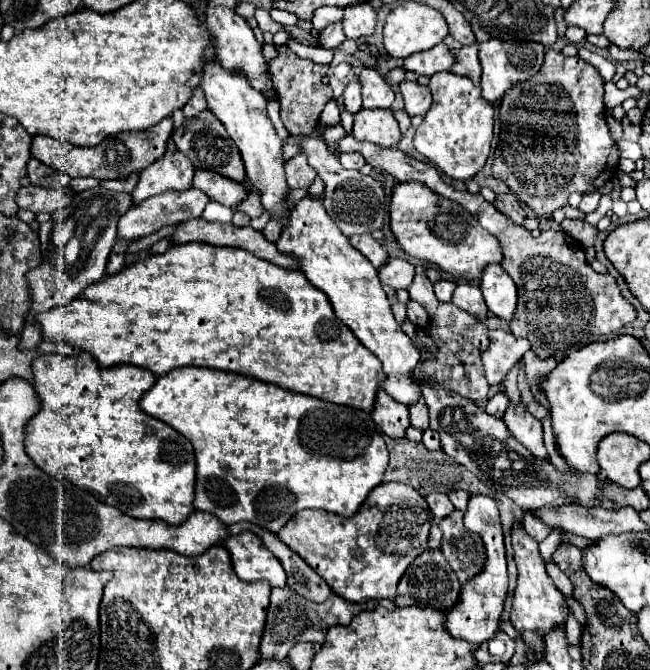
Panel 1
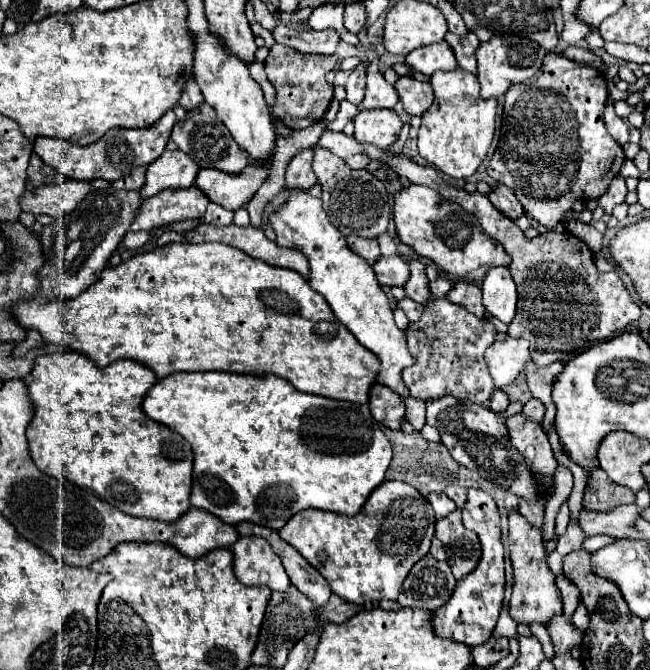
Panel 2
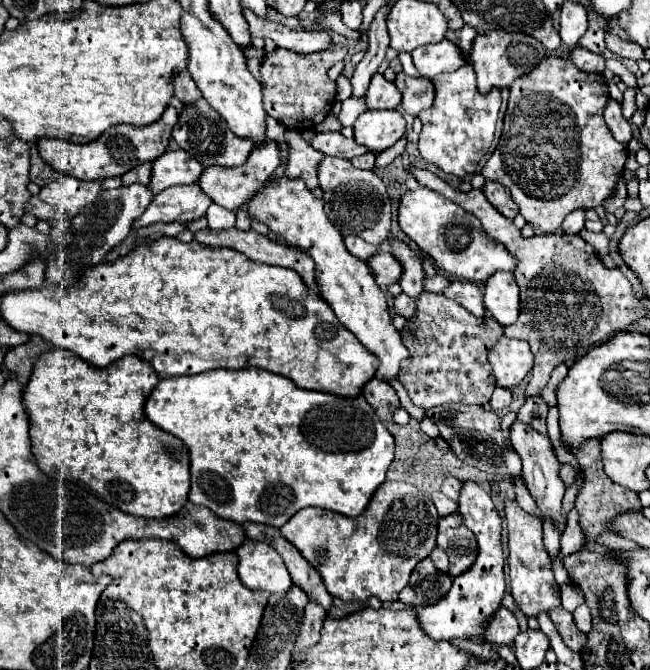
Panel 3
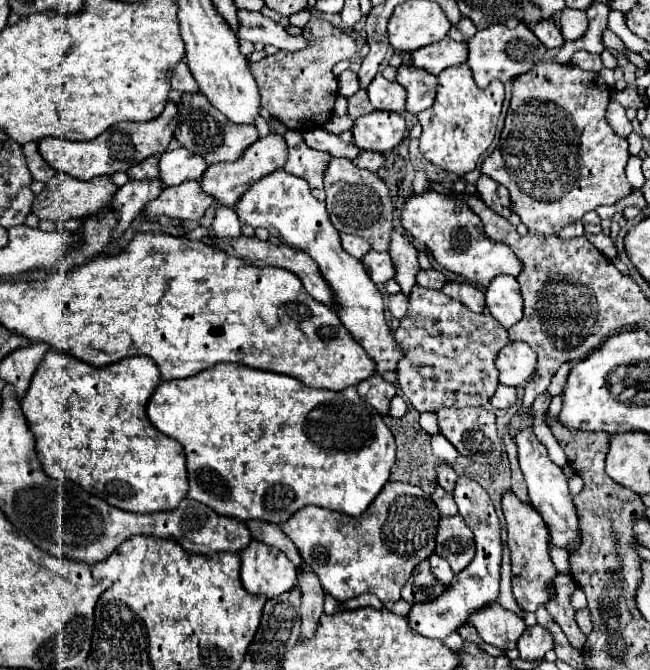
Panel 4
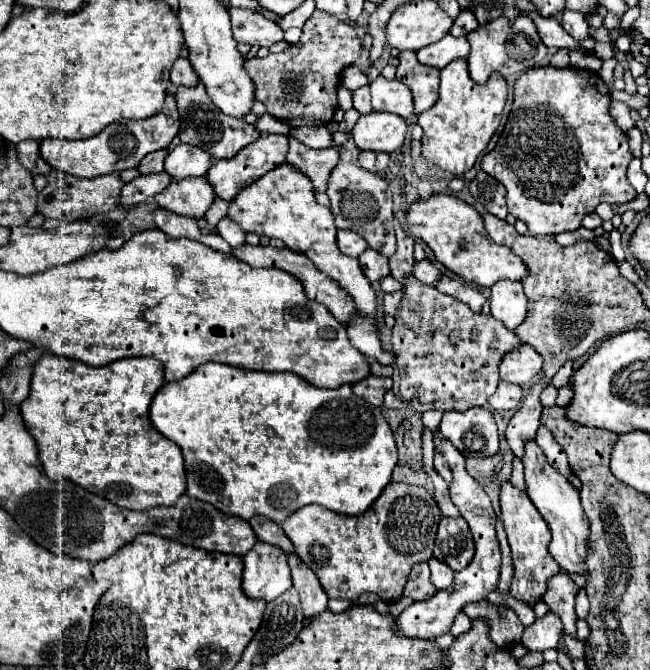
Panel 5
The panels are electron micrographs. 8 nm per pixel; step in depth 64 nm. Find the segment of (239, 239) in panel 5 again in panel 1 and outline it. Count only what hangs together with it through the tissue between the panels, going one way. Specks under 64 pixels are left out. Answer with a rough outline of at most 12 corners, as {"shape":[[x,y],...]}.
{"shape":[[208,202],[202,218],[210,222],[232,222],[234,210]]}

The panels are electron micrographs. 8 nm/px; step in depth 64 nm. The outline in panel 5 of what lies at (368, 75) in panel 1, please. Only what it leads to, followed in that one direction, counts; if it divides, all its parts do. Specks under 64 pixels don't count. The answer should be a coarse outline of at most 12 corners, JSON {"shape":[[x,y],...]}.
{"shape":[[400,80],[370,82],[372,108],[412,114],[412,92]]}

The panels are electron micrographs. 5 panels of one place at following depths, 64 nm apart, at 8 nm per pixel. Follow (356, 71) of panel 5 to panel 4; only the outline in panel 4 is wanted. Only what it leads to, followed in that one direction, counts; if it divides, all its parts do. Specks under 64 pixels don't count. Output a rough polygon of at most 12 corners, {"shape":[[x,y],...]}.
{"shape":[[350,70],[338,76],[338,94],[358,92],[358,76]]}

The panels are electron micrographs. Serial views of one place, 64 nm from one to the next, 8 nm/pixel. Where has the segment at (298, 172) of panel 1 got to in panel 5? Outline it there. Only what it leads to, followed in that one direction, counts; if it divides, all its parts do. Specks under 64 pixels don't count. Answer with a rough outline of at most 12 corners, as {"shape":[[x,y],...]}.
{"shape":[[292,136],[286,164],[324,192],[340,160],[334,148],[312,150]]}

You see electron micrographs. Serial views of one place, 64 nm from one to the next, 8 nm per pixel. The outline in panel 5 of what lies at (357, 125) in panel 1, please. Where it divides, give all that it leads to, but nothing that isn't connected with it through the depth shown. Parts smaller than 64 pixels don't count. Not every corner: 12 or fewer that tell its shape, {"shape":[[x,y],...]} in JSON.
{"shape":[[360,116],[352,138],[360,150],[394,152],[406,136],[402,116]]}

